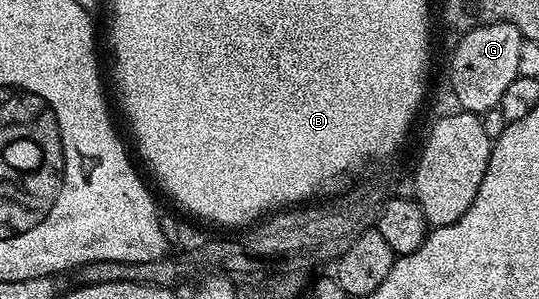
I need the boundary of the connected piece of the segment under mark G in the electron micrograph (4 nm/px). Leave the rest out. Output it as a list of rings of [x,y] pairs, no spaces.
[[[490,22],[487,26],[479,26],[475,30],[464,33],[461,40],[453,48],[453,57],[449,60],[449,84],[453,87],[453,96],[457,99],[456,107],[467,112],[485,113],[498,107],[500,98],[506,93],[507,86],[518,78],[519,50],[523,37],[515,26]]]

